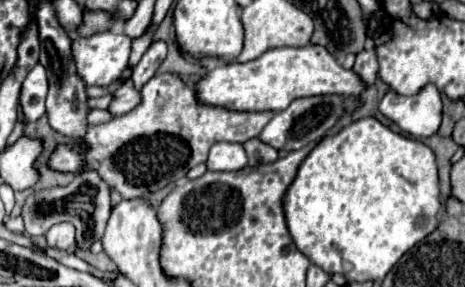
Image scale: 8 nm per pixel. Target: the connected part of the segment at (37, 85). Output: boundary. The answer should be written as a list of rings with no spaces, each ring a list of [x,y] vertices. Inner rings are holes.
[[[38,63],[24,79],[22,83],[22,93],[20,93],[20,107],[24,121],[36,121],[46,113],[44,101],[48,93],[48,77],[46,69]]]

